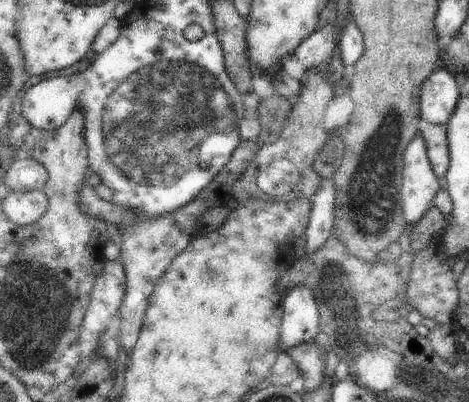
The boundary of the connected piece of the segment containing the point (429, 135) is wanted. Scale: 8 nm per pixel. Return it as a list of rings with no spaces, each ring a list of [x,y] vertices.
[[[431,125],[423,132],[419,132],[426,138],[429,158],[434,172],[439,177],[446,177],[450,167],[449,134],[446,125]]]

